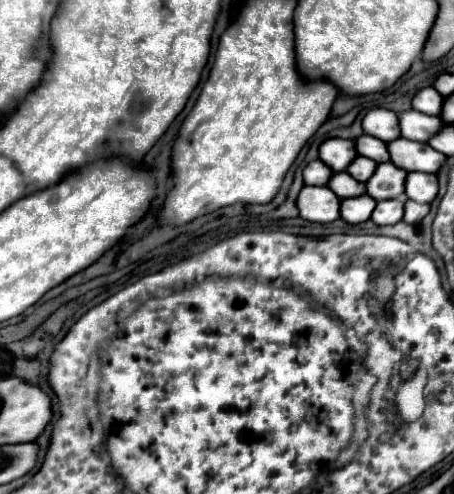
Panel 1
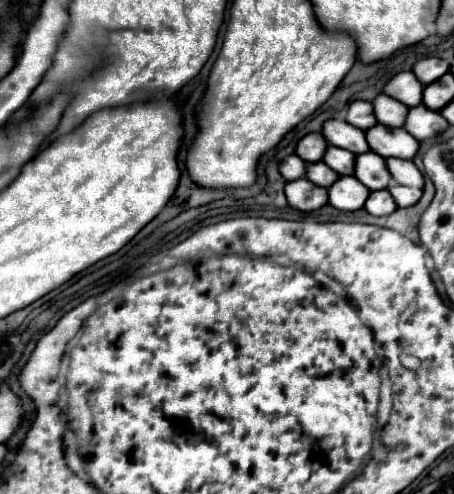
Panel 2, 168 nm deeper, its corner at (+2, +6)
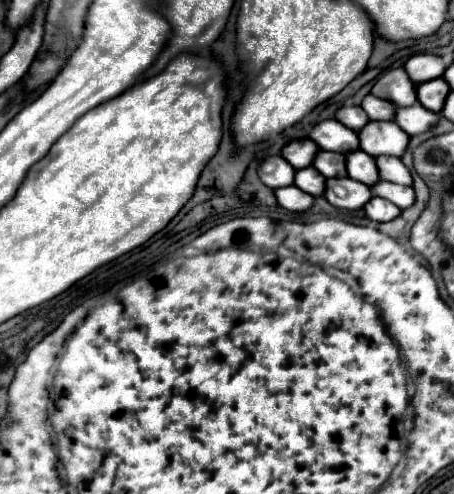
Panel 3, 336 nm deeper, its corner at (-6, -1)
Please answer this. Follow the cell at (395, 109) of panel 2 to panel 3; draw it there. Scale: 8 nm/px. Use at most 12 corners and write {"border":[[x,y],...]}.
{"border":[[368,94],[360,106],[370,120],[392,120],[394,106]]}

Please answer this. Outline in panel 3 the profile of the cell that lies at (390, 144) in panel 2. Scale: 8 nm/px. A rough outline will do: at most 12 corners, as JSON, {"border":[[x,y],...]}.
{"border":[[370,120],[360,150],[402,156],[410,136],[394,122]]}

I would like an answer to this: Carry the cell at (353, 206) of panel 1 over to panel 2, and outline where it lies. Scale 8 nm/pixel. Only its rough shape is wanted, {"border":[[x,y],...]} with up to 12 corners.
{"border":[[340,177],[328,203],[340,211],[364,207],[370,191],[356,177]]}

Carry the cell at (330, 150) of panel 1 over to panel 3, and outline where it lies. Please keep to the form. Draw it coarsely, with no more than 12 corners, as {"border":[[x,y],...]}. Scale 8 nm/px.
{"border":[[292,140],[282,158],[296,170],[312,164],[318,148],[312,140]]}

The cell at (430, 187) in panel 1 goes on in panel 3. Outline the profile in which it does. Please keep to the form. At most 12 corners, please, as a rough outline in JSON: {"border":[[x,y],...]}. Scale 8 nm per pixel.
{"border":[[376,156],[380,180],[412,186],[396,156]]}

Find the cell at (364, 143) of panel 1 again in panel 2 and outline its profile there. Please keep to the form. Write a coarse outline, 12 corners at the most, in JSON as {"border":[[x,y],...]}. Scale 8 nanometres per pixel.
{"border":[[338,119],[326,121],[328,145],[356,155],[370,151],[366,133]]}

